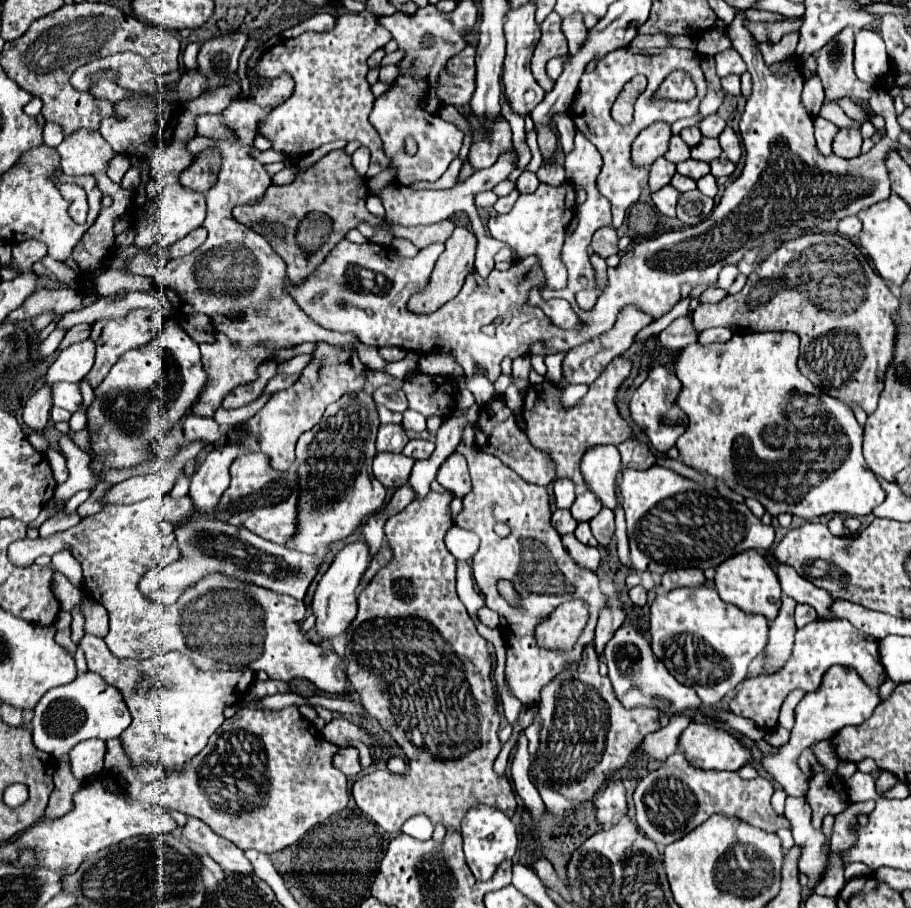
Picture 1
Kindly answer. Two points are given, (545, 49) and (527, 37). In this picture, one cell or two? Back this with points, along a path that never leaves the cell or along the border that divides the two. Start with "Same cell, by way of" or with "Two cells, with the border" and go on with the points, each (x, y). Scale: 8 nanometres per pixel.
Two cells, with the border (539, 23), (542, 37), (534, 49), (530, 66), (535, 81), (546, 92)

